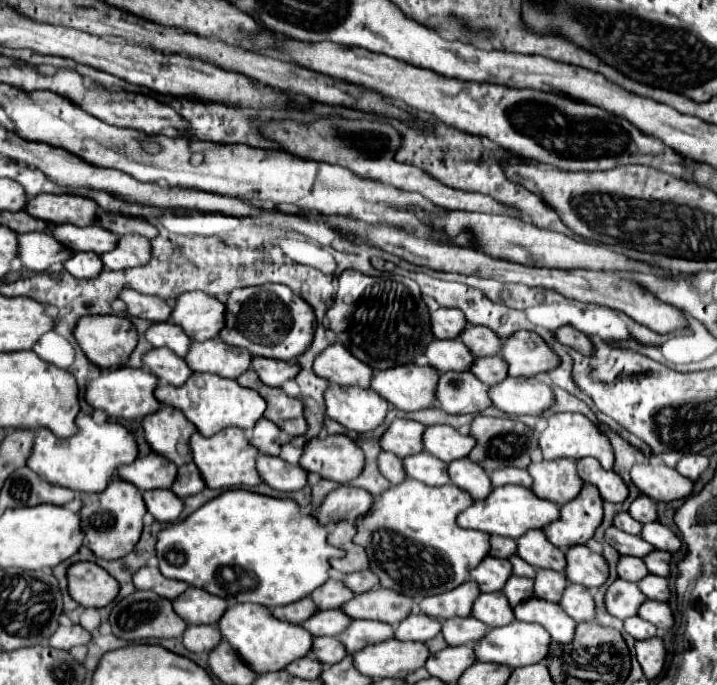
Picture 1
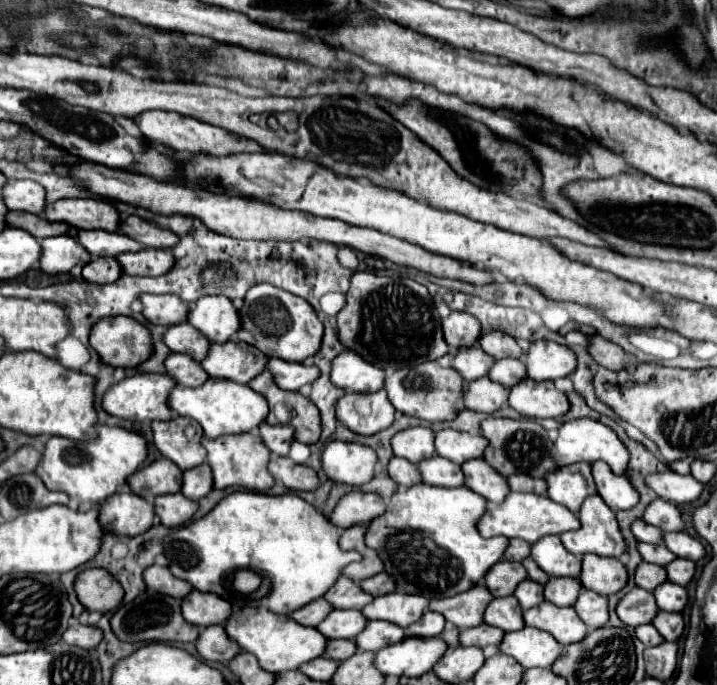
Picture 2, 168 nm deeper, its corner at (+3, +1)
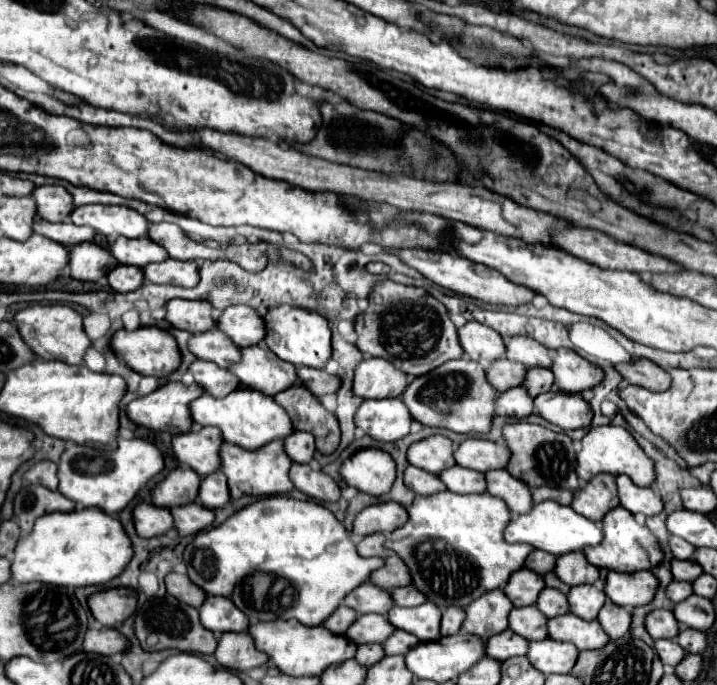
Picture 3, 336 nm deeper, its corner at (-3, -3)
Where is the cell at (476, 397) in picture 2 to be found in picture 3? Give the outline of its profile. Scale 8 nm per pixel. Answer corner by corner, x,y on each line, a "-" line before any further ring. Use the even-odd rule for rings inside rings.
521,386
509,388
505,392
501,392
497,396
497,410
505,416
513,416
513,418
525,418
529,414
535,412
533,408
533,398
527,394
527,390
523,390

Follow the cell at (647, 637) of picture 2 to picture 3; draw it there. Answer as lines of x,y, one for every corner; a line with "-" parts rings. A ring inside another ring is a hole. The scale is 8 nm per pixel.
659,638
655,640
655,652
661,658
661,662
665,666
675,666
675,662
679,662
679,658
683,658
685,650
675,642
675,640
667,640
667,638

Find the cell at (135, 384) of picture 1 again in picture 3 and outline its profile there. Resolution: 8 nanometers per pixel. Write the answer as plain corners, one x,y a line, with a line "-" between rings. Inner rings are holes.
167,382
155,392
129,402
125,412
129,420
151,430
163,430
171,434
187,432
193,424
189,402
201,394
203,388
197,384
185,386
183,382

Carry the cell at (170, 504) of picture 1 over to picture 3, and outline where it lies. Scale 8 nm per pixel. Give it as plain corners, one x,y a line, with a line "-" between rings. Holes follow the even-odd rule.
191,502
191,504
183,504
183,506
173,506
171,508
173,514
173,522
177,532
181,532
181,536
189,536
189,534
197,534
199,530
205,530
211,526
213,522
213,510

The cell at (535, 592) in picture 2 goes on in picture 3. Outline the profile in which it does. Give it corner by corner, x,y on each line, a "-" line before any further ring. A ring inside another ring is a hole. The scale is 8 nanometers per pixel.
545,588
539,592
537,596
537,602
535,606
547,616
547,618
553,618
553,616
559,616
559,614
567,614
569,612
569,606
567,606
567,596
555,588

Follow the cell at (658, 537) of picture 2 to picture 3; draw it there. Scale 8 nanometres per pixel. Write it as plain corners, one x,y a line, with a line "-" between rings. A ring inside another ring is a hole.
669,536
669,548
673,556
679,560
689,560
693,558
693,552
695,552
695,546
691,546
689,542
683,542
683,538
677,538
677,536

